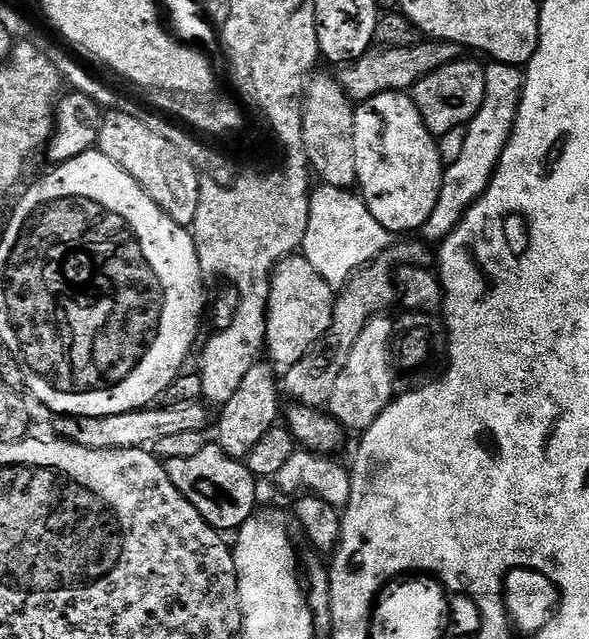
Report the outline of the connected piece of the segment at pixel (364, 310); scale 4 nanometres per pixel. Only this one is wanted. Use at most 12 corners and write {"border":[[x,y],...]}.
{"border":[[425,244],[387,249],[337,294],[332,327],[280,377],[296,405],[329,402],[372,317],[396,305],[395,265]]}

